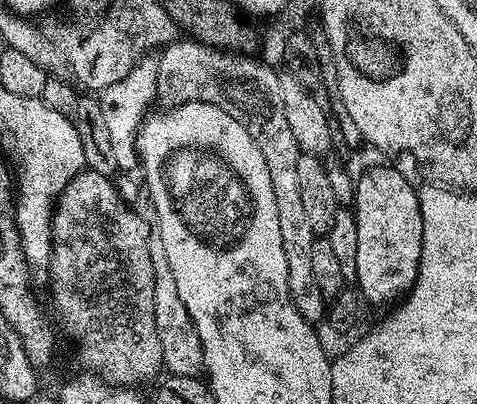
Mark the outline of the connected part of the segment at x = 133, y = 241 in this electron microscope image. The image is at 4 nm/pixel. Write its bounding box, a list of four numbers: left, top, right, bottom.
[50,168,164,388]

